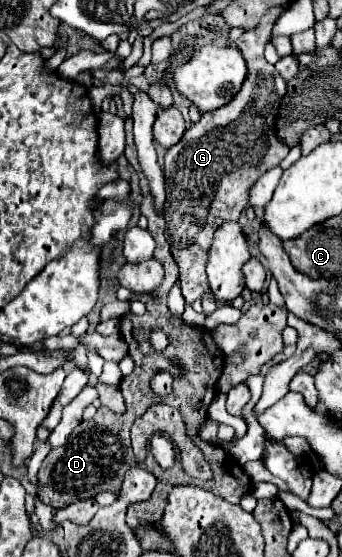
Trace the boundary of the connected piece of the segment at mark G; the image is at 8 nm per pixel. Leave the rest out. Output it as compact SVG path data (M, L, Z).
M264 18L254 30L244 32L236 44L242 50L248 62L248 78L242 84L242 90L228 102L226 106L204 112L200 122L190 124L178 144L170 146L164 156L164 178L166 178L166 204L164 204L164 218L166 218L166 236L170 240L170 250L174 260L180 268L181 291L208 290L206 278L206 262L208 250L212 246L212 234L222 222L238 220L240 212L248 206L250 190L258 182L258 178L268 172L270 168L278 166L284 156L290 152L290 146L282 142L276 134L276 114L286 96L286 80L278 74L278 70L266 62L264 46L270 40L270 32L274 26L274 18Z

